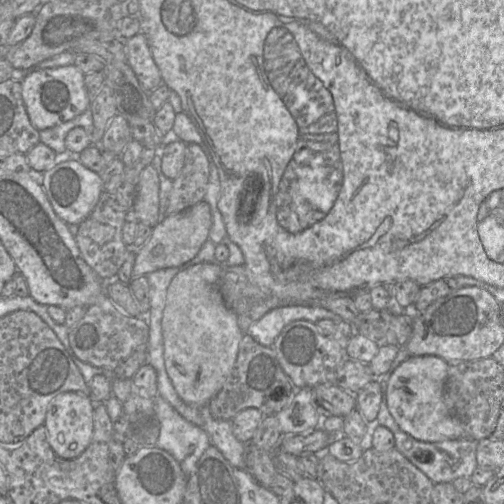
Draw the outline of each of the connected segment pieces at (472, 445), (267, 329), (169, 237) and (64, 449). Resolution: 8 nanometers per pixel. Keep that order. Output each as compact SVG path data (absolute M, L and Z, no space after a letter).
M401 346L399 348L399 352L396 358L391 364L390 369L385 374L375 379L380 383L382 390L382 400L380 410L377 416L377 421L379 422L379 425L388 428L393 433L395 438L395 448L400 453L402 453L413 465L421 470L427 477L429 477L434 484L452 483L457 478L470 479L474 470L478 467L476 459L478 441L471 438L446 440L435 443L416 440L415 438L400 429L388 410L386 403L388 382L394 371L410 356L411 355L408 352L406 346Z
M293 305L278 307L253 322L246 334L249 334L259 344L270 347L289 323L298 320L316 323L324 319L330 319L336 325L342 321L342 318L337 314L319 306Z
M203 200L183 212L163 217L163 220L153 227L149 240L135 250L133 279L160 269L181 266L191 261L209 239L211 225L210 206Z
M69 391L58 394L48 406L44 427L54 453L63 459L79 457L89 446L93 436L94 405L90 395Z

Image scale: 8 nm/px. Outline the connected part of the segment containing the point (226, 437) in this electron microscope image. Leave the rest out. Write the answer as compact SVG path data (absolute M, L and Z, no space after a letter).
M209 404L200 408L204 426L211 444L228 460L233 468L246 469L244 452L247 444L239 441L233 434L232 421L217 420L210 413Z

